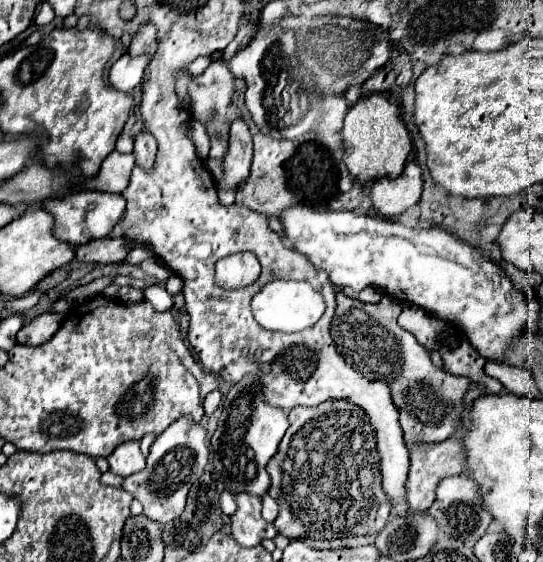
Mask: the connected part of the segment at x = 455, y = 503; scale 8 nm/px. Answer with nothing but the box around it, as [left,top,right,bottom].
[428,474,492,540]

